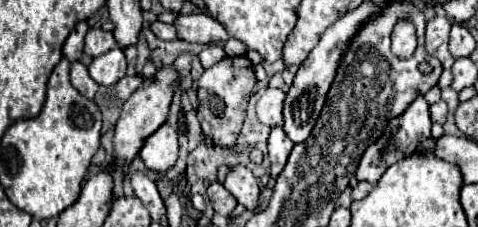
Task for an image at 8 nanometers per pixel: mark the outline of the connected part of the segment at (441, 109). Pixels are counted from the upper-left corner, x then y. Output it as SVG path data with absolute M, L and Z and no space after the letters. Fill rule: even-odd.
M437 101L435 105L431 105L431 119L435 123L445 123L445 117L447 117L447 103L445 101Z

